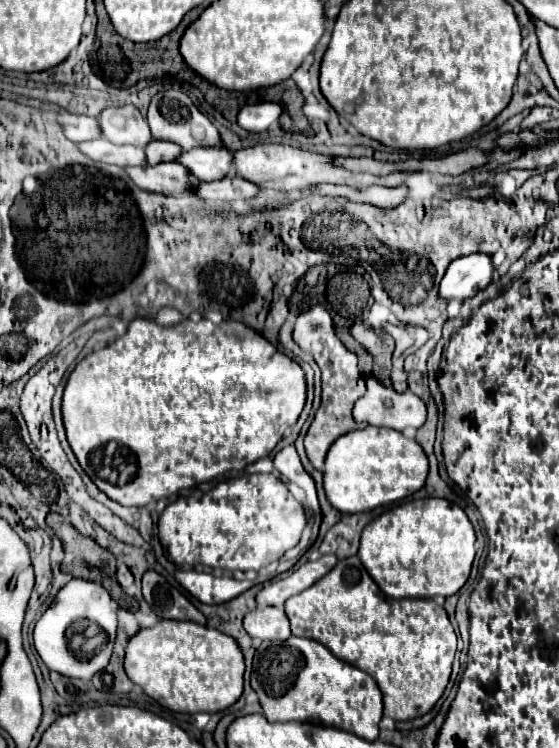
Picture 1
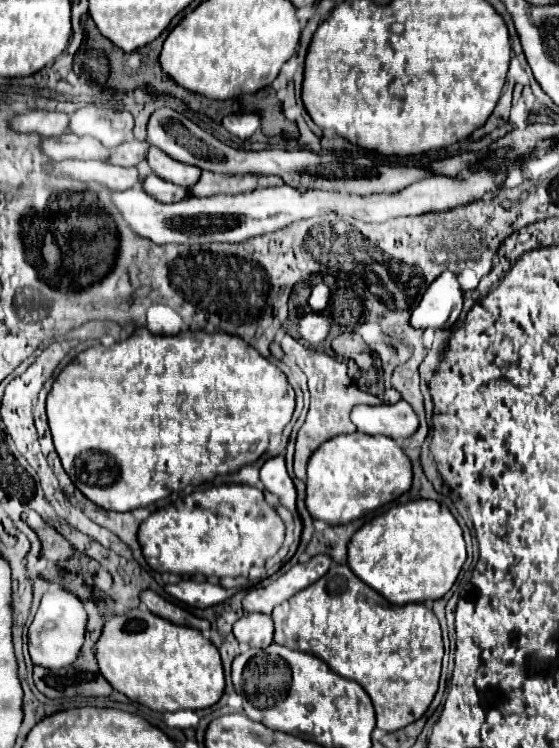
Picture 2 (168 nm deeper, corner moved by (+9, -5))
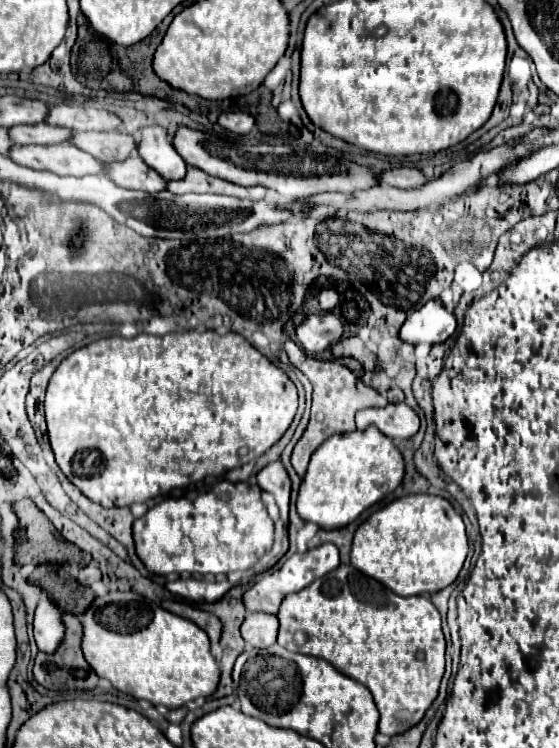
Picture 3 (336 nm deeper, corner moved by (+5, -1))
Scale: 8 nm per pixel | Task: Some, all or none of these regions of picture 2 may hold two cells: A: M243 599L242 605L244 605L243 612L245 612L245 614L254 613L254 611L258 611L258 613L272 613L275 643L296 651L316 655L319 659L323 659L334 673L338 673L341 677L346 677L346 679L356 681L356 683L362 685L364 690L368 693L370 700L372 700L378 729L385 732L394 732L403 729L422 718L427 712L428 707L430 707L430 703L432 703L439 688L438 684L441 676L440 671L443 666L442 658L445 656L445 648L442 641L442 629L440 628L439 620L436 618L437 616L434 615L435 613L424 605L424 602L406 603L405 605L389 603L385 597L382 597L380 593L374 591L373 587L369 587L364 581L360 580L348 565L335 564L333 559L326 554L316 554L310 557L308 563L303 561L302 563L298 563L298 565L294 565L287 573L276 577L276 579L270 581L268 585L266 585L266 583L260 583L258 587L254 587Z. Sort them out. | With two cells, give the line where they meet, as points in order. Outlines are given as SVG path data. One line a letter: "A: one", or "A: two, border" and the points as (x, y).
A: two, border (334, 563), (315, 582), (312, 582), (278, 604), (272, 612)

